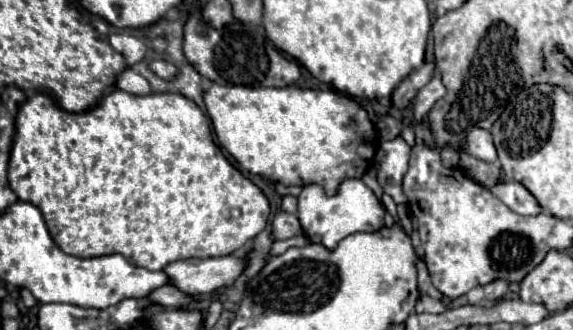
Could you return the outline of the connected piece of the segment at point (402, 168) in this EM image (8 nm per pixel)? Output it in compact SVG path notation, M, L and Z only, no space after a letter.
M395 137L387 143L381 143L377 149L377 181L385 193L389 193L397 205L407 203L407 197L401 189L401 179L407 171L411 147L403 137Z

